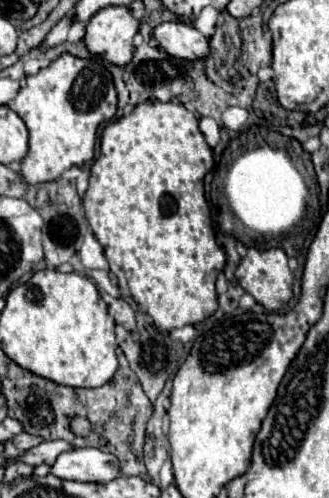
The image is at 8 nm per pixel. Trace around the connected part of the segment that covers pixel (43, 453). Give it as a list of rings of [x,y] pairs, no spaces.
[[[49,440],[49,442],[41,442],[39,446],[27,450],[23,456],[19,456],[17,460],[23,460],[31,466],[39,466],[39,464],[49,464],[53,466],[57,456],[63,454],[63,452],[69,452],[73,450],[73,446],[65,440]]]

